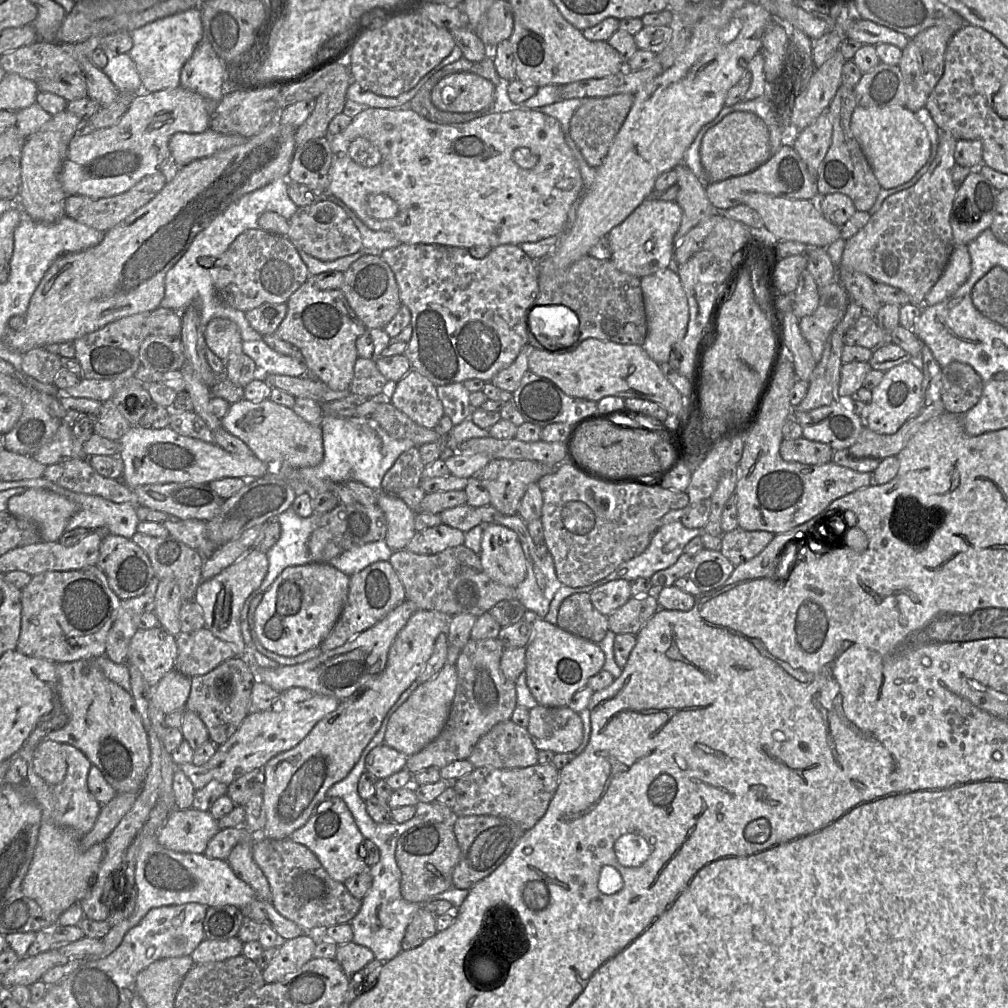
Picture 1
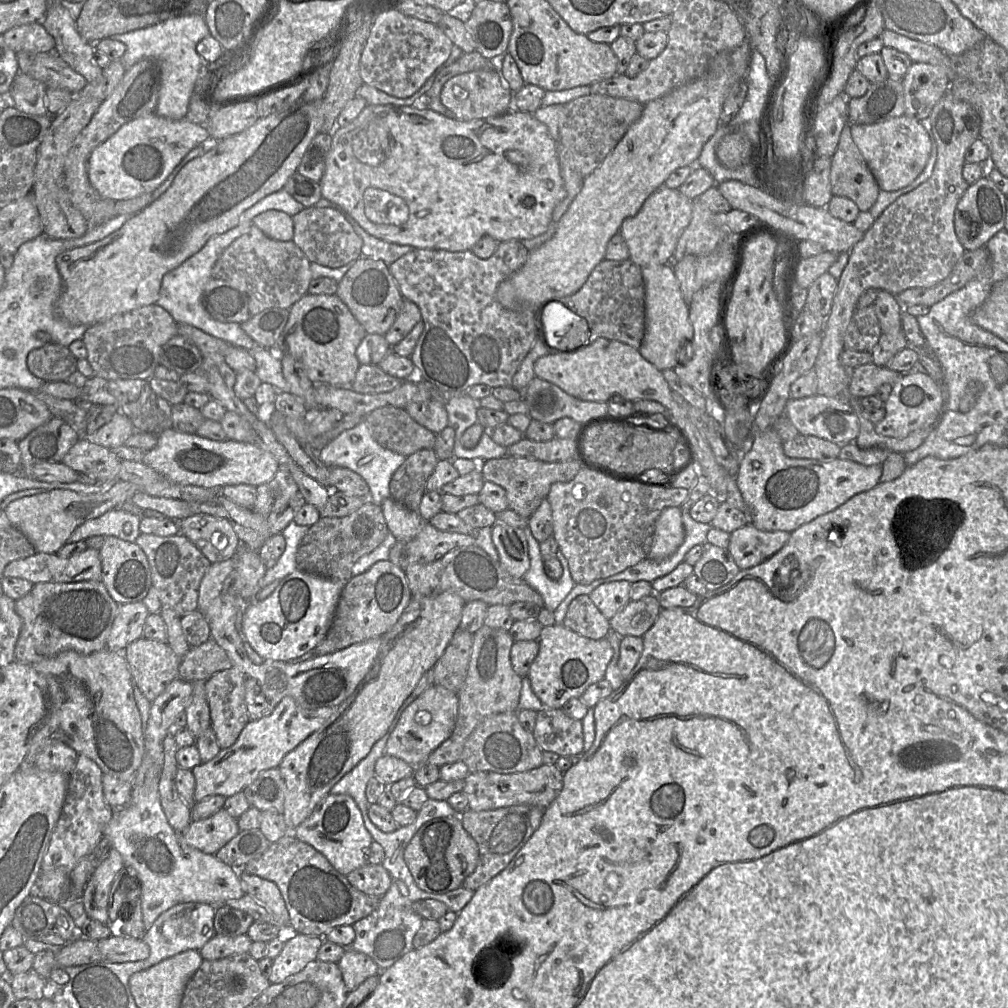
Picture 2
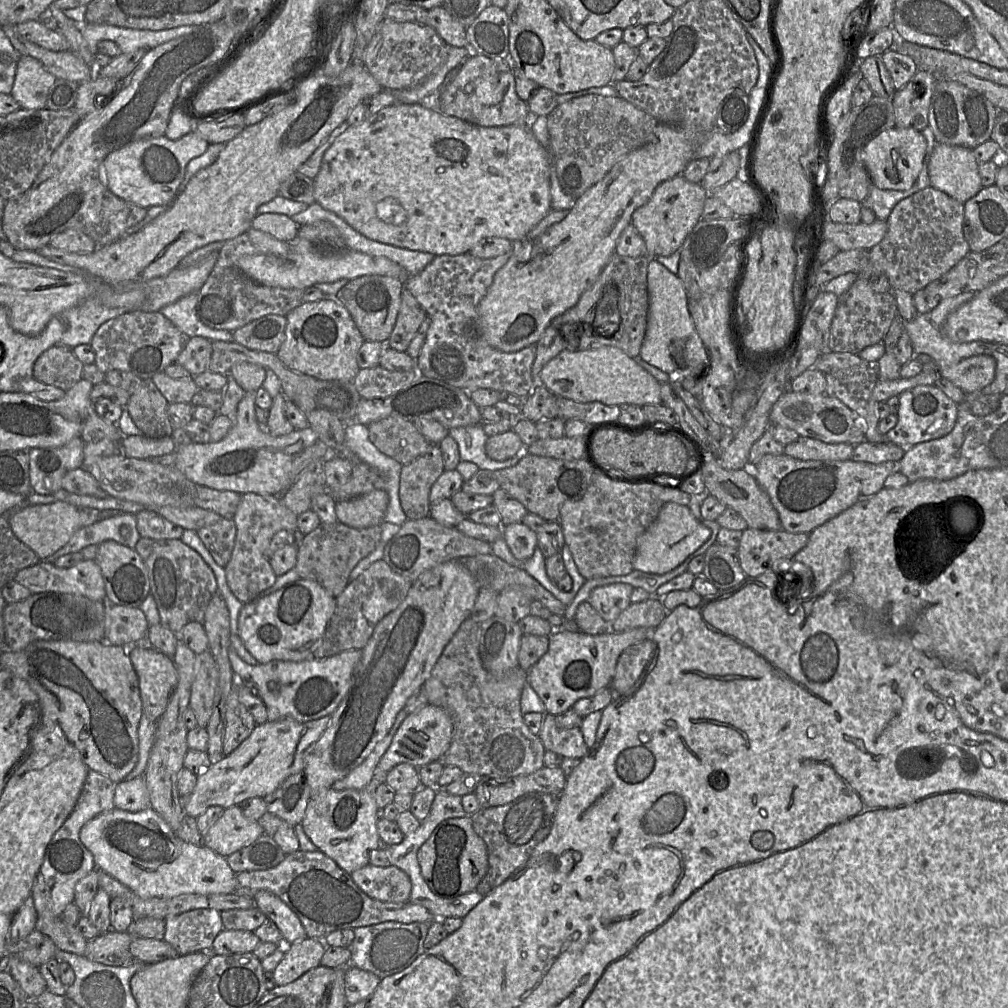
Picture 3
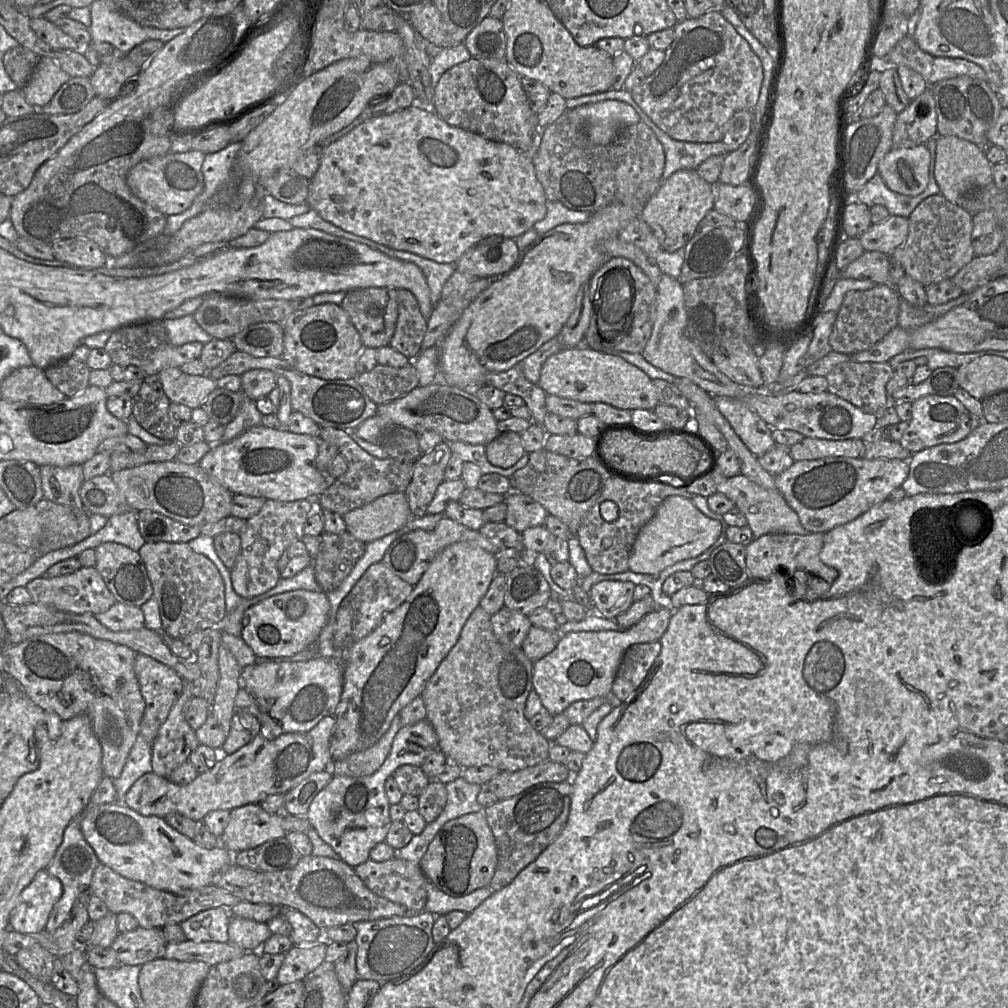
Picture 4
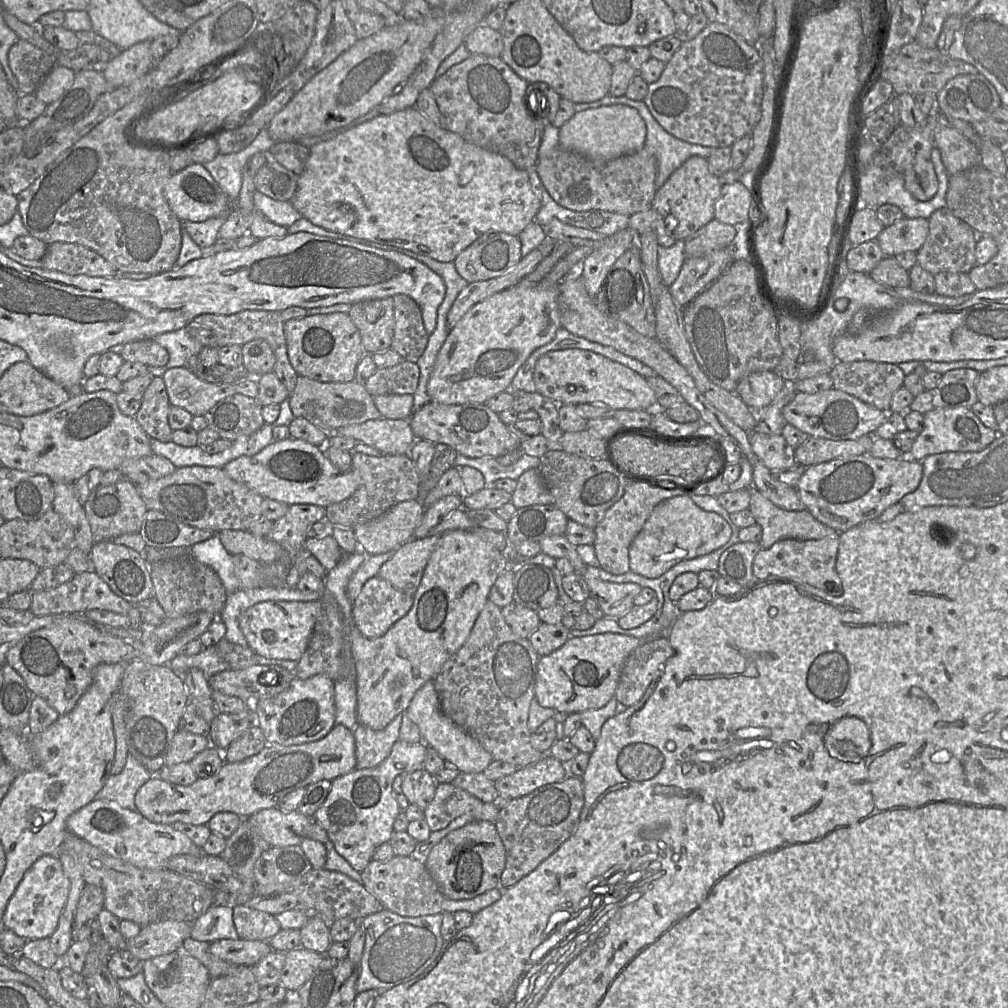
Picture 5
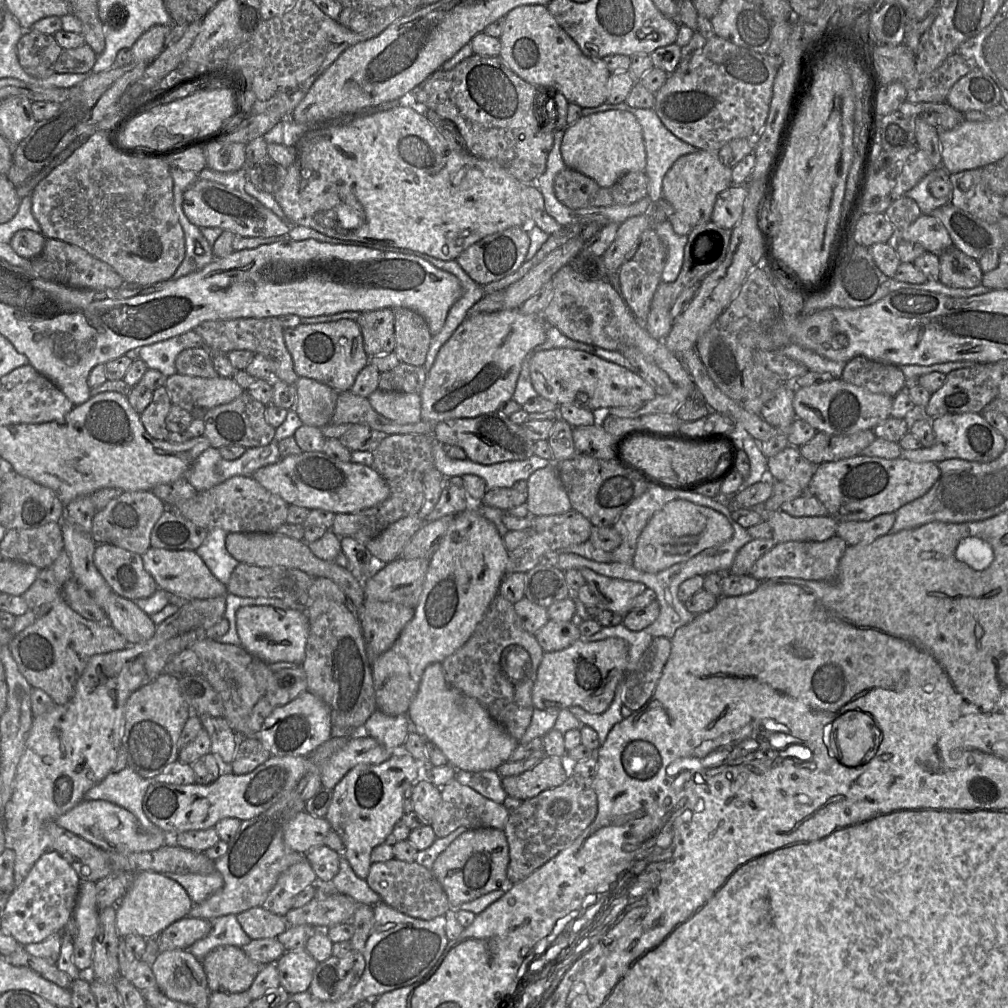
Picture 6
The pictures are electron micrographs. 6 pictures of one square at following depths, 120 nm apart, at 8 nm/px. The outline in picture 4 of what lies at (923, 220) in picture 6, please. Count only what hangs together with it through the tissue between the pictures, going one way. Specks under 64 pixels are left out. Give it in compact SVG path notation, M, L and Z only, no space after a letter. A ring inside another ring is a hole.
M890 216L886 221L872 224L859 240L865 251L878 251L890 256L907 238L908 218Z

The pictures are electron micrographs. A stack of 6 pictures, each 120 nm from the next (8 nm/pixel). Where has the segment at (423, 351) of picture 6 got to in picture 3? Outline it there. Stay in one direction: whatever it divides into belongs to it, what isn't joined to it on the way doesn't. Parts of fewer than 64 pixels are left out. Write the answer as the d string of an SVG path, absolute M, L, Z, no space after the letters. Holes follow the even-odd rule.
M403 289L401 306L387 346L406 352L427 314L408 289Z

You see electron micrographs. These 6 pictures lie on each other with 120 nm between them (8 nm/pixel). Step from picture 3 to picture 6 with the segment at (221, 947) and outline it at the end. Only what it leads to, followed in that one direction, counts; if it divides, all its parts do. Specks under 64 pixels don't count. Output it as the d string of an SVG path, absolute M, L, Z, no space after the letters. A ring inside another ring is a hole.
M261 906L236 915L244 932L252 939L276 938L289 927L283 916L274 914Z

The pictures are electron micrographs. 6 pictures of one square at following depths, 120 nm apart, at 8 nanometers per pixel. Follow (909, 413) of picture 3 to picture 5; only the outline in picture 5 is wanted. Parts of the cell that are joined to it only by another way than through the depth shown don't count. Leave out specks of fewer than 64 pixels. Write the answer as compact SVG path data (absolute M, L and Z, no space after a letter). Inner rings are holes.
M937 408L923 414L924 423L909 453L903 456L922 461L929 455L943 452L979 452L991 444L998 432L986 427L970 408Z

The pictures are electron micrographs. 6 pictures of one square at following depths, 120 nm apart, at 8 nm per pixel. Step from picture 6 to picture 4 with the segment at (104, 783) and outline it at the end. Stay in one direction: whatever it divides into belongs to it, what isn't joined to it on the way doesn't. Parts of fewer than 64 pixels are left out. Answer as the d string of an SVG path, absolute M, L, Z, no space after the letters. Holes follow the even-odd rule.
M139 733L121 775L113 780L117 792L117 802L123 802L126 793L141 776L152 772L151 757L152 746Z

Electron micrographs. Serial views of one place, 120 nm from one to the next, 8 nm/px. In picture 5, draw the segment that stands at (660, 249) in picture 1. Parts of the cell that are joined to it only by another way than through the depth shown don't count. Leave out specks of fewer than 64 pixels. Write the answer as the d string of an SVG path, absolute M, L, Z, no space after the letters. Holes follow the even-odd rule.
M692 156L657 190L651 208L664 219L668 216L675 217L678 225L671 234L677 241L685 240L715 218L714 207L722 186L720 178L710 171L708 159Z

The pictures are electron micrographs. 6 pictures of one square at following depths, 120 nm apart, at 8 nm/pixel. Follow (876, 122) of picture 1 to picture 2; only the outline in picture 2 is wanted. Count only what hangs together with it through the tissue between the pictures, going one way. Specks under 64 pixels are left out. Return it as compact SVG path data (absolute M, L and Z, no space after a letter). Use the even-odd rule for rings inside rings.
M901 115L874 124L851 124L852 139L861 152L879 188L894 192L910 185L923 171L931 142L920 121Z

